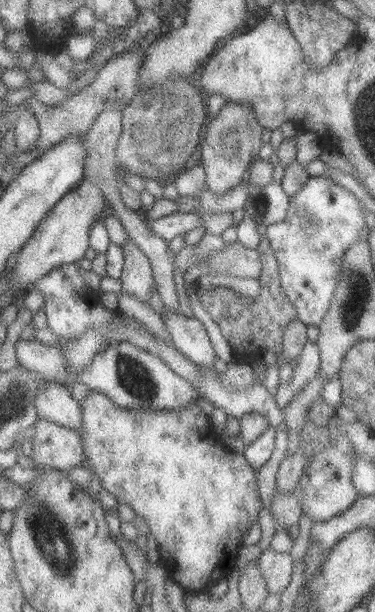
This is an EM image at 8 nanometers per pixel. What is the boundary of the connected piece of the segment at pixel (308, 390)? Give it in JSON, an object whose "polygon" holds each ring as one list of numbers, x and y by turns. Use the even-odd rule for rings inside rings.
{"polygon":[[317,374,311,382,307,382,301,392,296,394,284,407,283,419,285,419,285,430,287,431,288,456,294,452,299,445,299,429,307,421,307,409,313,401,320,396,321,388,325,380,321,374]]}

